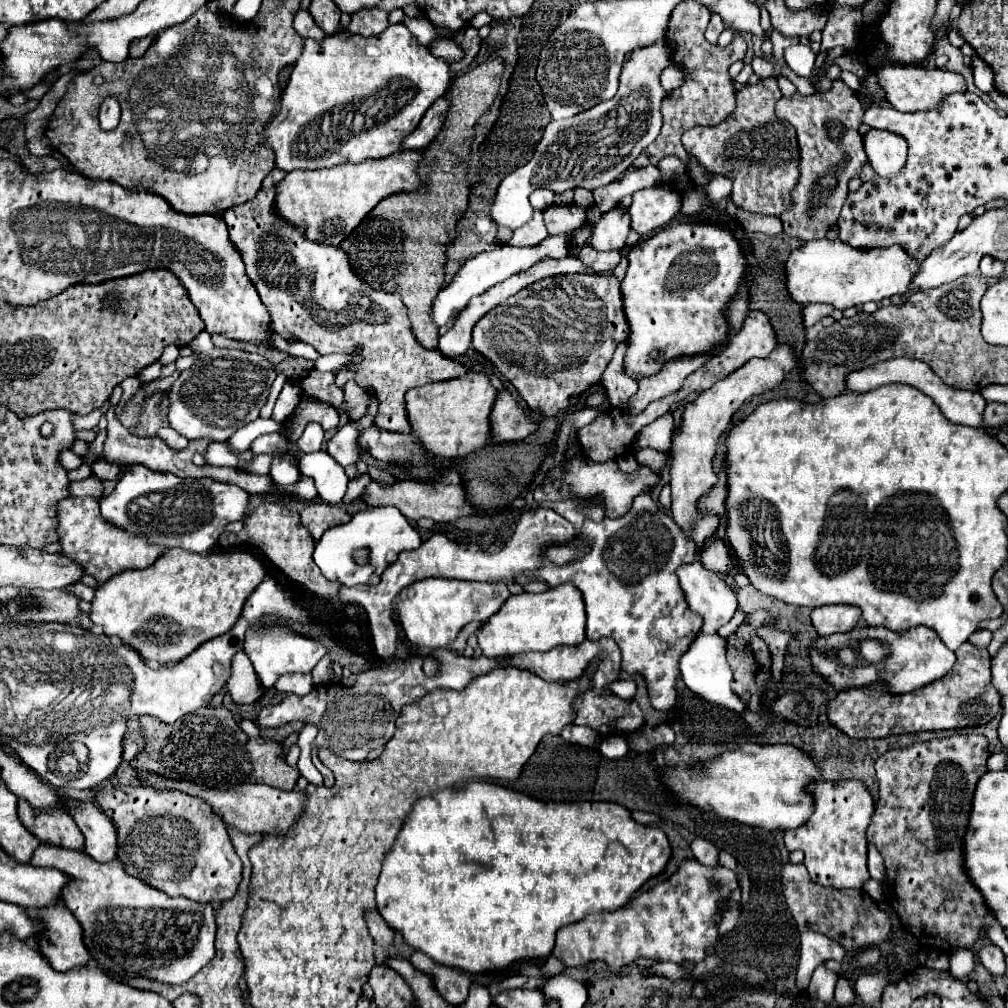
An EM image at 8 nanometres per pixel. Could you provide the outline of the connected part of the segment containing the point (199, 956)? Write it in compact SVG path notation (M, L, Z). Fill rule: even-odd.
M40 844L30 864L62 870L74 876L74 880L78 880L78 884L70 884L70 888L62 892L62 902L74 912L76 920L82 924L84 942L90 948L92 958L108 976L114 978L114 966L120 966L122 978L146 976L166 984L184 984L214 958L216 910L210 904L200 904L186 898L170 898L164 892L142 882L140 878L130 876L120 860L102 864L96 862L92 856L86 856L86 852L58 848L52 844Z

